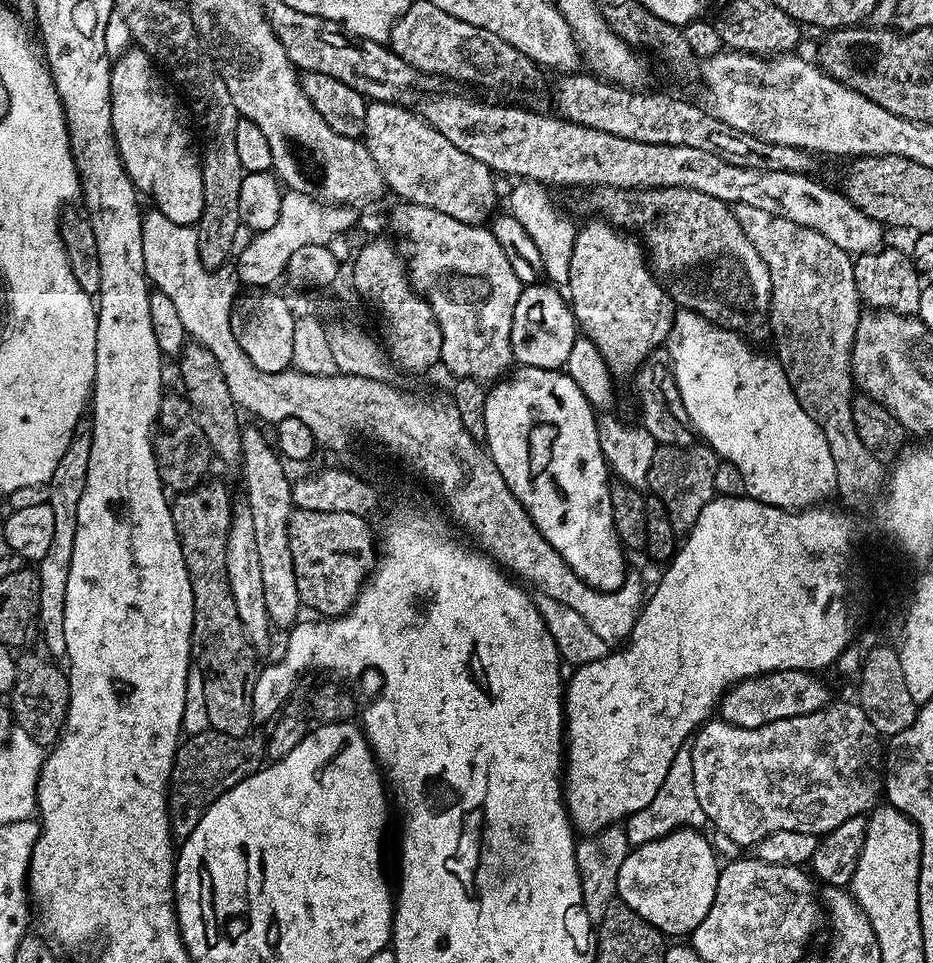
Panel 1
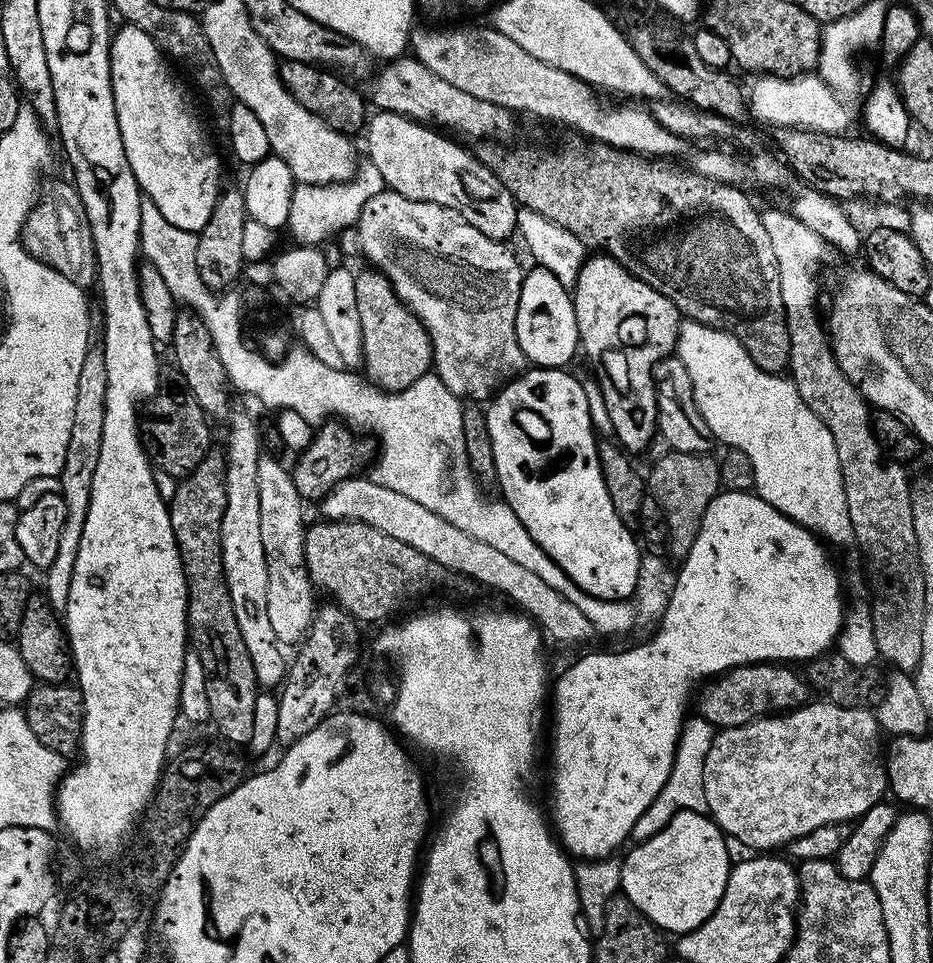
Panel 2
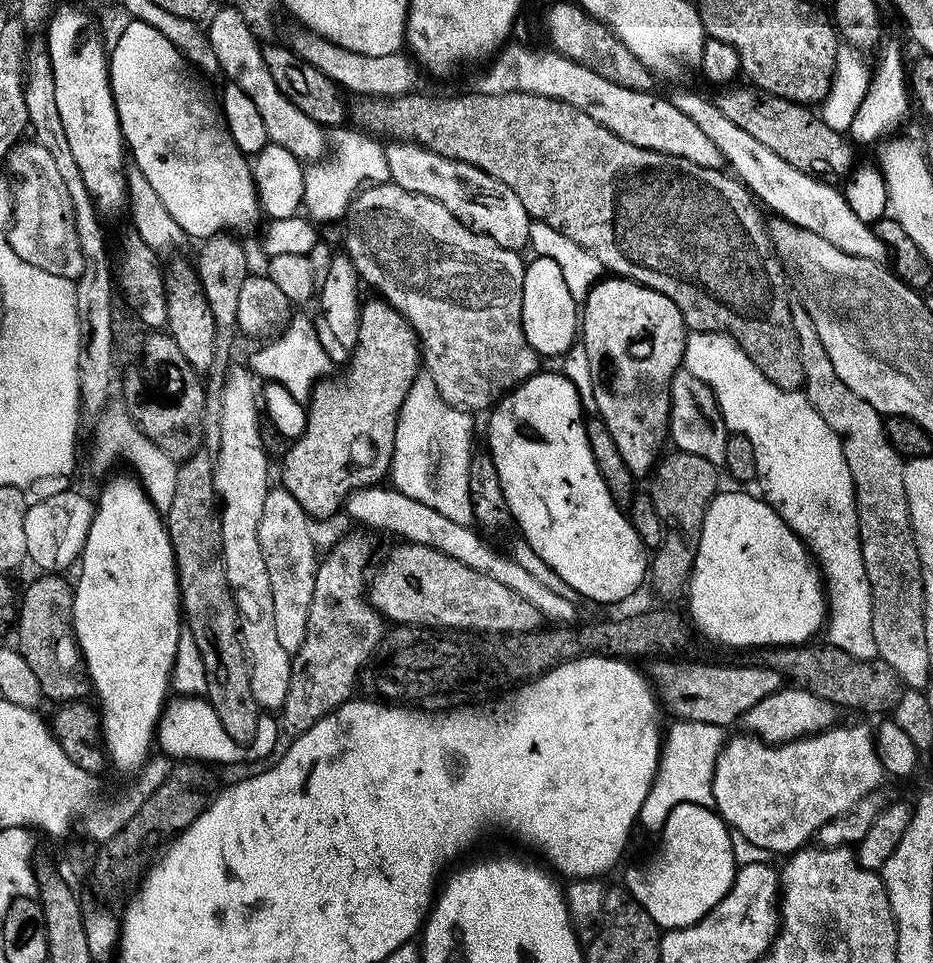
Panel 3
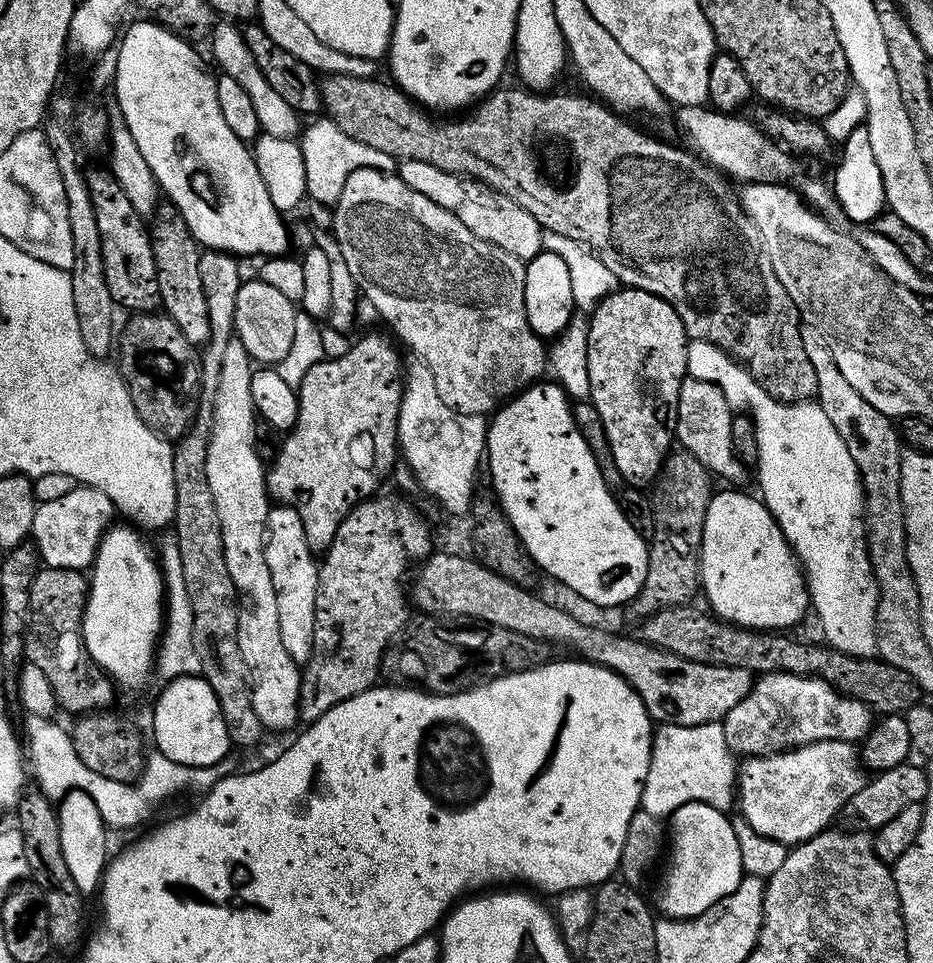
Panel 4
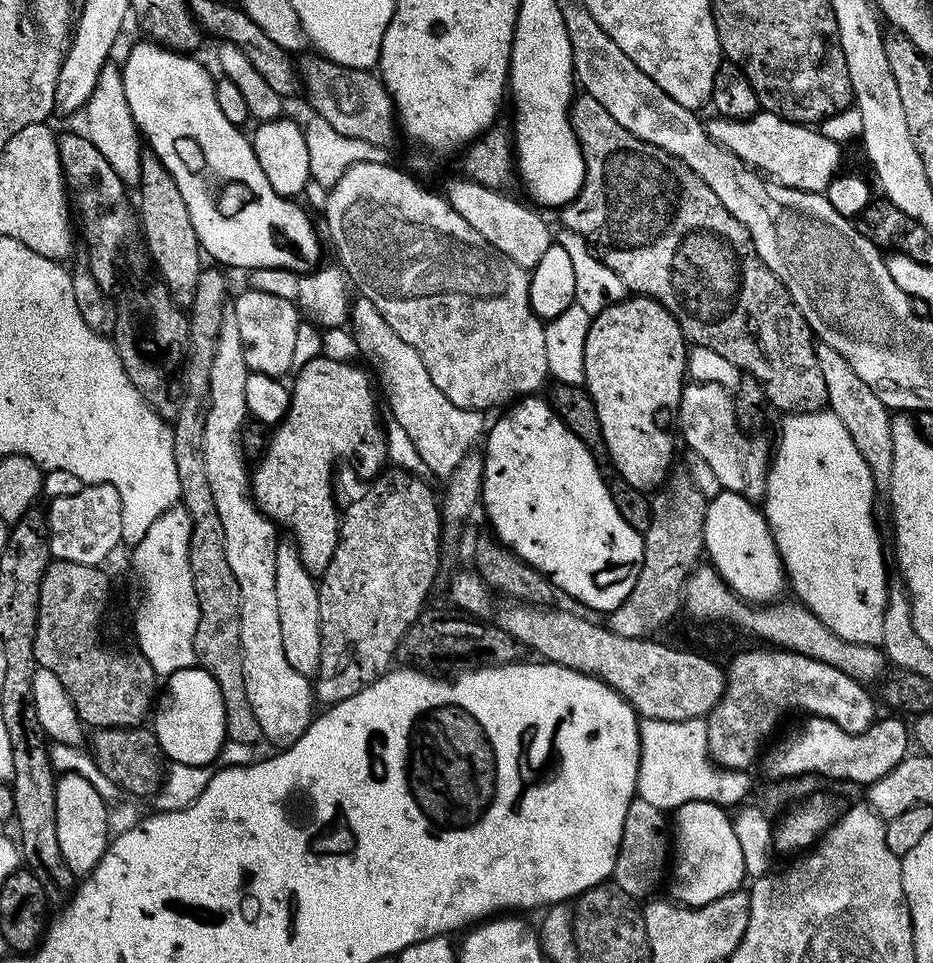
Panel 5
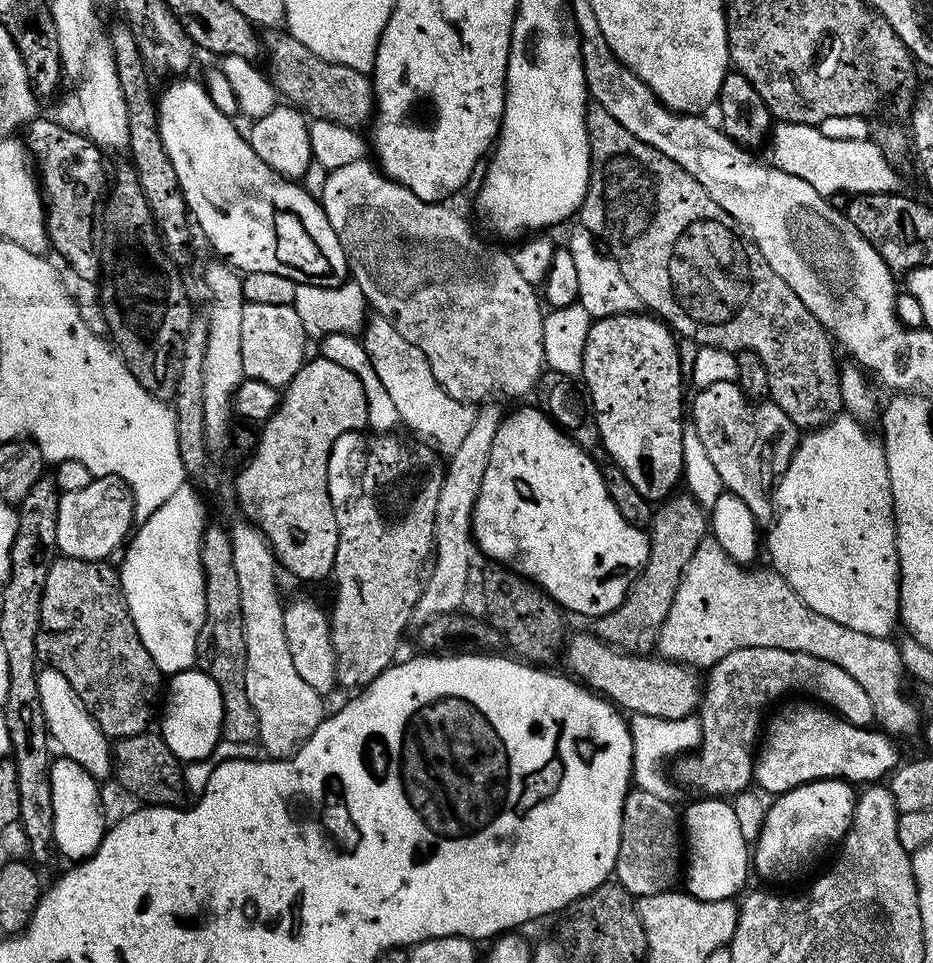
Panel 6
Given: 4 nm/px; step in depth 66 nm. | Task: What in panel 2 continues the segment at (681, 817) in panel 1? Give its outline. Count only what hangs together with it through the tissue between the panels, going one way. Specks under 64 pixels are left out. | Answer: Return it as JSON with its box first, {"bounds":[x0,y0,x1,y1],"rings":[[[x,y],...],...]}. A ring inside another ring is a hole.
{"bounds":[631,719,713,842],"rings":[[[685,719],[684,726],[680,729],[680,739],[676,742],[676,757],[672,763],[666,786],[662,786],[658,798],[654,798],[654,802],[650,802],[650,806],[642,814],[642,818],[638,818],[638,822],[634,822],[634,830],[631,835],[633,841],[639,842],[654,838],[654,834],[658,834],[658,830],[662,830],[666,826],[666,822],[670,822],[670,818],[674,818],[676,812],[707,813],[706,794],[702,790],[702,766],[706,762],[706,754],[712,745],[713,735],[712,725],[707,724],[705,720]]]}

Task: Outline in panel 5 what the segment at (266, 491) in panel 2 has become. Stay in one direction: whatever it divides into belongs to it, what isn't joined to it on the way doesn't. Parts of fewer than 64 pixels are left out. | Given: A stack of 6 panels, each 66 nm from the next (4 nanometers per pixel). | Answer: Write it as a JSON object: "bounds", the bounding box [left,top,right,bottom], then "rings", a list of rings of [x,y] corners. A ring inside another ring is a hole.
{"bounds":[275,541,321,677],"rings":[[[279,541],[275,552],[275,585],[278,597],[278,620],[281,623],[282,650],[290,666],[303,676],[313,677],[321,662],[321,618],[319,587],[315,577],[306,571],[295,543]]]}

